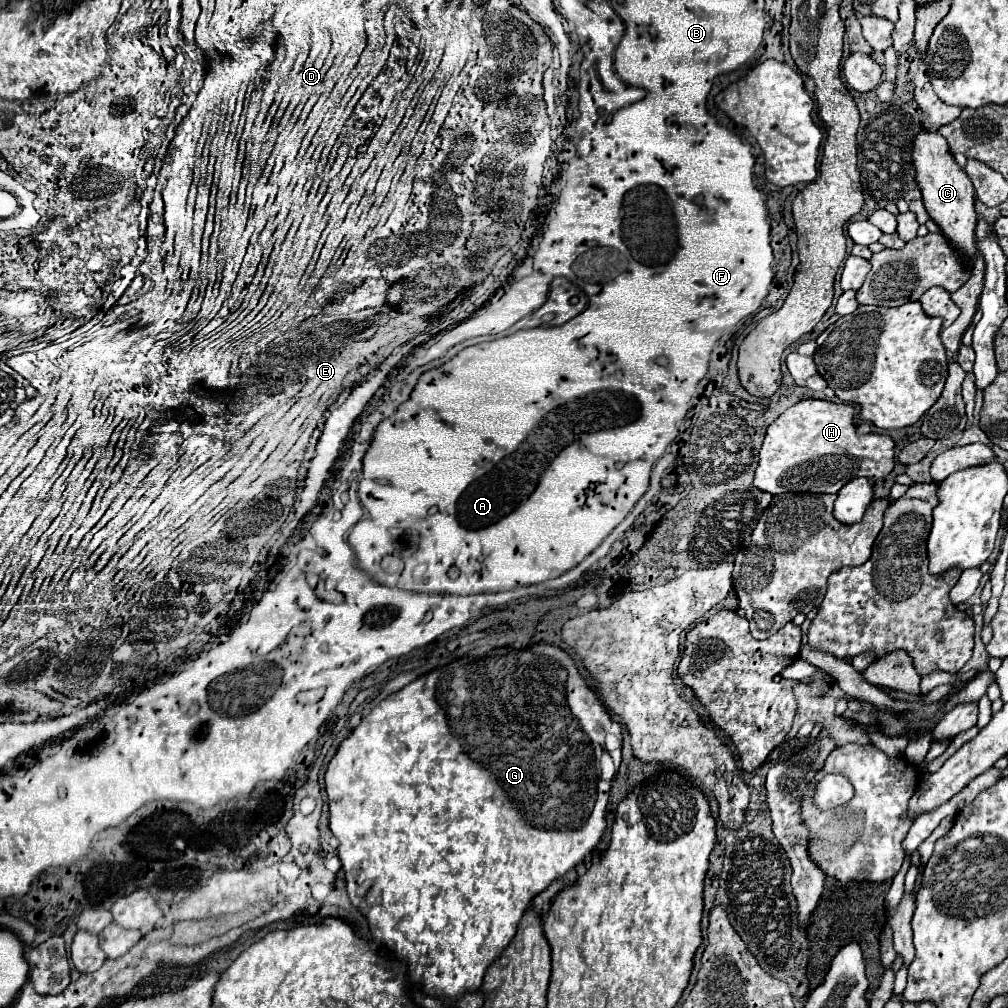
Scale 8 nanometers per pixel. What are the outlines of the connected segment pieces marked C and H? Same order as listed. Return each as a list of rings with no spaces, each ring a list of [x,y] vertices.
[[[924,128],[924,132],[918,132],[918,136],[914,136],[912,160],[916,168],[916,182],[922,192],[922,200],[928,214],[940,226],[942,234],[950,240],[950,244],[958,248],[960,254],[964,252],[964,256],[970,258],[970,262],[974,262],[974,254],[976,254],[976,240],[974,240],[974,228],[976,228],[974,200],[976,198],[974,196],[976,192],[966,172],[956,164],[946,144],[946,138],[940,136],[936,130]]]
[[[800,400],[768,426],[760,448],[754,486],[762,492],[814,492],[836,494],[846,482],[866,476],[870,482],[886,478],[894,468],[894,442],[890,436],[858,436],[852,424],[854,408],[826,400]]]

